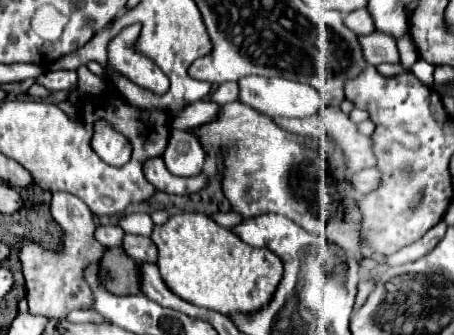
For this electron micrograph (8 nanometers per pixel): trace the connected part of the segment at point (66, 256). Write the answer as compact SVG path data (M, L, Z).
M56 191L52 199L52 217L62 227L62 249L52 251L40 247L32 239L24 239L18 247L18 259L22 265L22 275L26 279L26 301L32 315L47 317L67 316L72 309L90 309L94 303L92 289L86 285L84 267L98 261L104 247L92 237L96 225L92 221L92 211L88 205L66 191Z

